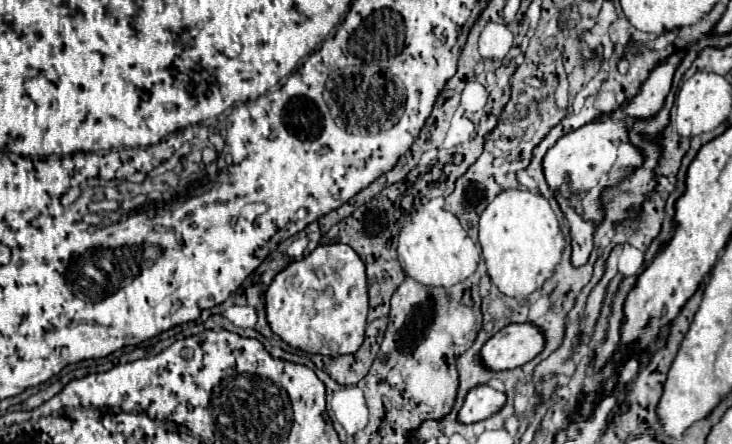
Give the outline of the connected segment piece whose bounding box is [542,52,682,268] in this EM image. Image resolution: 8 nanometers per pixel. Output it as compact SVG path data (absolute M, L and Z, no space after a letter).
M674 52L666 58L666 62L660 62L650 78L642 84L642 90L634 100L630 100L626 106L622 106L618 112L610 116L602 116L596 122L586 124L584 128L570 132L562 136L546 154L542 160L544 178L554 192L554 198L570 226L572 236L572 266L582 266L588 262L588 256L592 252L592 234L596 222L602 218L602 206L600 206L600 194L606 186L618 184L624 176L630 174L632 168L642 164L642 154L628 142L626 134L626 120L628 118L646 118L654 116L662 104L666 94L672 86L672 74L678 68L682 60L682 52Z

